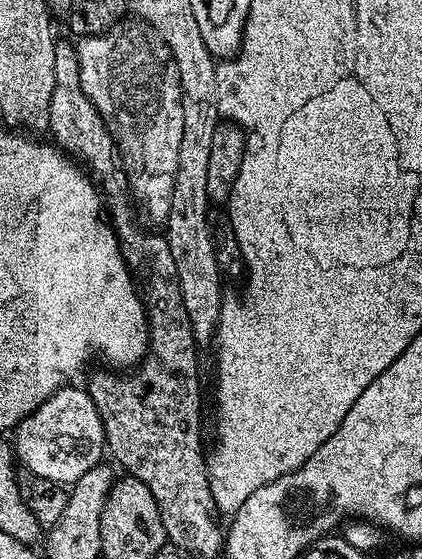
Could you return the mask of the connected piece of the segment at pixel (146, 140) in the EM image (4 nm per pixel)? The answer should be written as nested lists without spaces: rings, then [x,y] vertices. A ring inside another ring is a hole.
[[[132,19],[118,22],[97,36],[87,36],[76,41],[79,82],[83,82],[83,94],[91,98],[95,110],[99,110],[117,144],[119,163],[127,174],[129,195],[140,207],[141,204],[145,207],[145,216],[151,223],[161,226],[171,210],[171,190],[175,186],[175,174],[179,170],[179,146],[183,143],[181,87],[171,50],[163,42],[163,38],[159,38],[159,34],[155,34],[153,27],[144,20]]]

